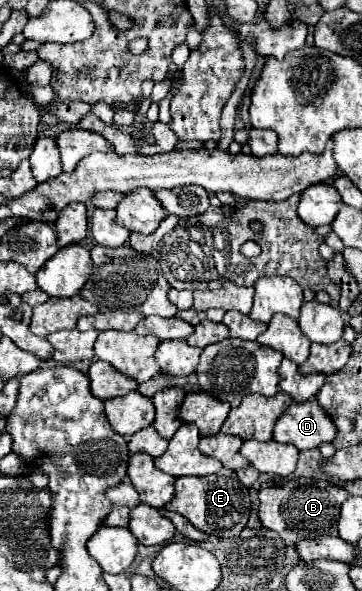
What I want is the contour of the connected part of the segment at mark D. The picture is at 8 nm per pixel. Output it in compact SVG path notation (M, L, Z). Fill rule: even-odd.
M316 399L306 403L292 403L274 427L274 441L292 443L298 451L308 451L324 443L332 443L334 437L336 427L326 411L318 407Z

